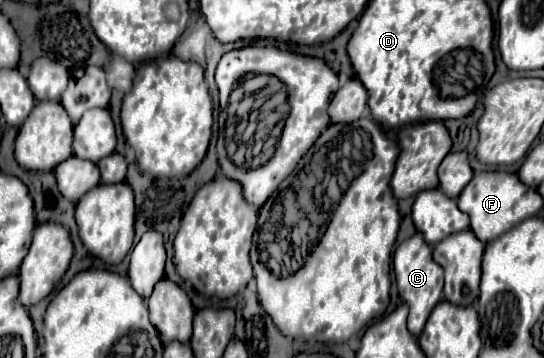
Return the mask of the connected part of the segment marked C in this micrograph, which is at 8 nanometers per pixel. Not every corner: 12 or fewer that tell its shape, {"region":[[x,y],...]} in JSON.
{"region":[[423,235],[393,257],[407,329],[419,337],[443,295],[443,269]]}

